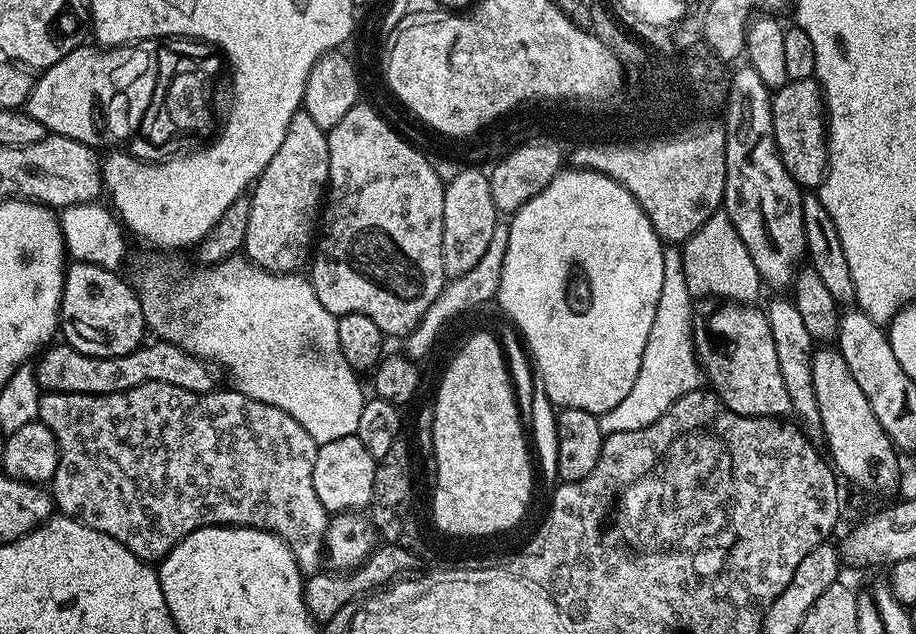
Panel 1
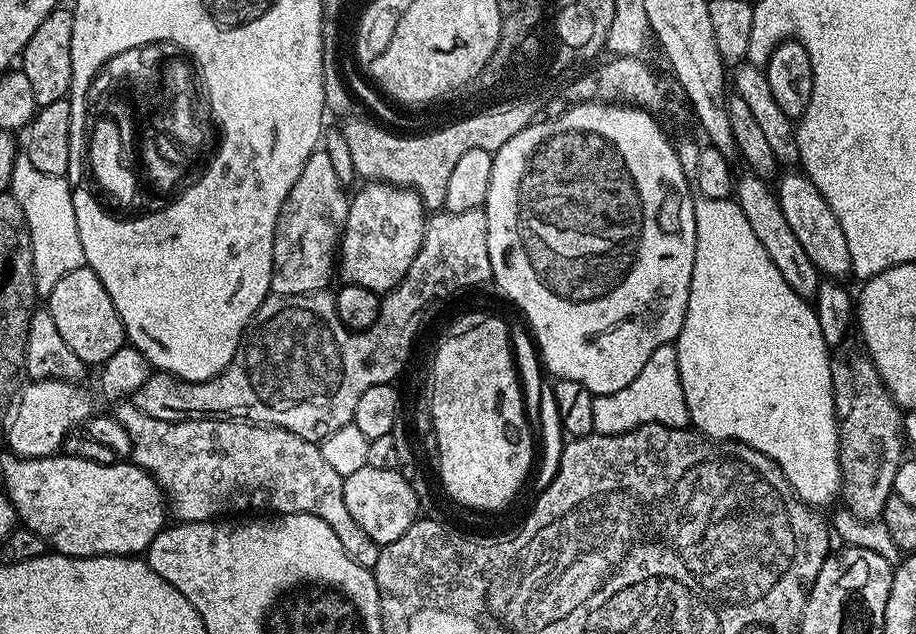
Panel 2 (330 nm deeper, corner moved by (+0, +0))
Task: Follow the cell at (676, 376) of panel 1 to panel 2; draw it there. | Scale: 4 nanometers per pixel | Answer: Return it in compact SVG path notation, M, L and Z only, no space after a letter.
M671 343L658 346L654 354L642 366L642 371L630 386L614 394L593 396L594 426L597 436L617 436L640 424L664 424L667 428L683 428L689 423L688 402L684 396L684 386L680 377L678 354Z

